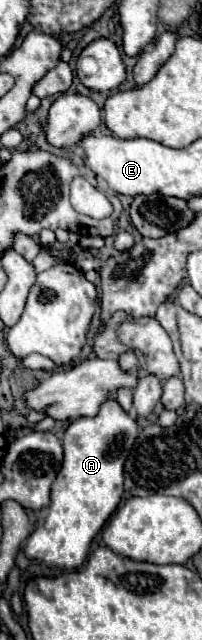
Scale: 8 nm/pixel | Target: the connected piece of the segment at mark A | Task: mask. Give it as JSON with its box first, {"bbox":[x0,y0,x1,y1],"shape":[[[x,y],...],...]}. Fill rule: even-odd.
{"bbox":[23,399,139,571],"shape":[[[113,399],[105,401],[101,405],[101,411],[95,417],[81,417],[67,427],[65,439],[63,439],[65,459],[51,487],[51,505],[47,513],[41,519],[37,519],[37,525],[31,537],[25,539],[25,549],[23,549],[25,557],[37,559],[49,565],[51,569],[59,569],[59,571],[71,571],[83,565],[93,537],[99,533],[99,529],[105,525],[105,521],[111,517],[111,513],[117,509],[123,497],[123,463],[137,435],[139,435],[137,421],[129,417]]]}

